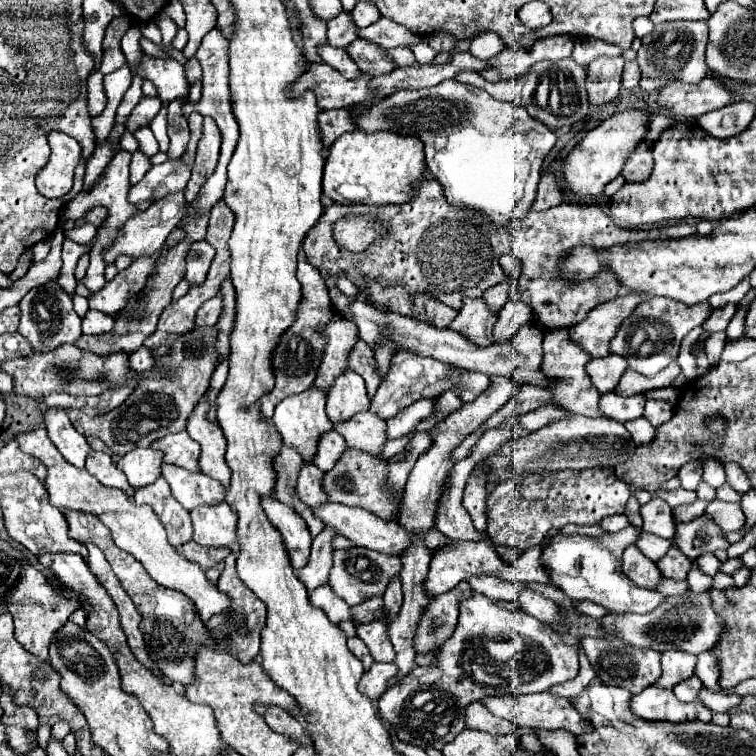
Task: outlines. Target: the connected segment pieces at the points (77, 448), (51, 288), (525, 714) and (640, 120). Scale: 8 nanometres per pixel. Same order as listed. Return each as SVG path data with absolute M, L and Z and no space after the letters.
M49 407L45 409L45 427L49 439L59 449L59 453L71 461L75 467L85 467L85 457L89 453L89 443L81 433L75 431L63 407Z
M47 281L35 289L31 289L21 301L21 321L19 333L29 339L35 351L51 351L63 343L73 343L81 335L81 317L73 311L71 297L63 291L57 281Z
M549 691L543 693L533 693L533 695L515 695L515 697L487 697L481 701L483 705L489 707L491 713L495 713L497 717L503 717L507 721L513 721L519 727L531 727L531 729L543 729L543 731L559 731L559 729L567 729L569 733L573 733L575 737L591 731L591 721L587 721L583 715L577 713L575 705L571 699L563 699L563 697L555 697Z
M627 107L623 113L615 113L595 129L587 131L585 139L565 157L563 175L571 191L575 195L589 195L589 197L601 195L605 185L621 173L627 157L637 149L639 143L645 141L645 135L649 133L649 121L651 121L651 113L647 107L643 109Z

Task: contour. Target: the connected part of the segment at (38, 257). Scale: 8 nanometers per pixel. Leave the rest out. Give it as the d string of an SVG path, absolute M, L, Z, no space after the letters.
M43 239L43 241L35 243L31 247L31 251L33 251L33 261L45 261L45 257L49 255L49 239Z

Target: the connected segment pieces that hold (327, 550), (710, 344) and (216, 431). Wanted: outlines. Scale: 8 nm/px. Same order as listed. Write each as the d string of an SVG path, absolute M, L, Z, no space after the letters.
M323 529L315 539L311 547L309 561L303 569L293 569L295 577L307 587L309 593L313 593L317 587L325 585L329 579L329 569L331 569L331 539L335 533L331 529Z
M713 333L707 341L705 341L705 353L707 353L707 361L709 361L709 367L711 365L717 365L719 363L719 357L725 349L725 333Z
M207 397L199 401L187 421L187 433L201 445L199 457L199 471L217 479L223 487L229 485L231 471L225 463L225 437L217 423L207 421Z

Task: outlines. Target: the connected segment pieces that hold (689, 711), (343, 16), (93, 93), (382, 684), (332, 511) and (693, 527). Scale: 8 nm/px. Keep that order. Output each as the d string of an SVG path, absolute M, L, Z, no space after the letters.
M655 685L647 687L639 695L633 695L631 709L635 715L651 721L711 721L713 711L699 699L683 703L669 689L659 689Z
M341 11L337 17L329 21L327 39L331 41L331 45L347 47L351 41L357 39L357 33L359 33L359 27L355 25L355 21L351 21L351 15L347 11Z
M93 71L89 81L87 81L87 101L89 101L89 113L91 117L99 115L105 109L105 91L103 91L103 83L101 83L103 75L99 75L99 71Z
M393 661L391 663L375 663L367 673L363 673L359 691L363 695L367 695L369 699L377 701L387 691L387 685L395 675L397 675L397 665Z
M323 503L319 507L313 507L313 513L315 513L315 517L319 517L323 521L325 527L335 529L337 535L347 537L349 541L353 541L359 547L401 555L401 551L409 545L409 533L403 527L399 527L397 521L383 521L381 517L375 517L373 513L367 513L361 507L349 507L349 505L341 505L341 503Z
M695 517L693 521L679 523L675 529L675 545L691 559L697 559L703 553L715 553L715 551L727 551L729 541L725 537L725 531L711 521L711 517Z

